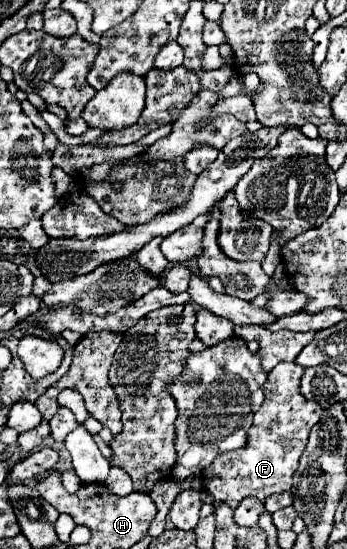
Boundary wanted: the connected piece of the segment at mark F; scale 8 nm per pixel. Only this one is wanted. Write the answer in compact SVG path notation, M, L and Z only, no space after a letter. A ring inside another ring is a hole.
M279 363L269 375L263 387L265 401L255 413L253 425L247 431L245 447L219 455L203 471L205 489L215 497L215 503L227 503L235 509L241 497L255 495L257 499L267 499L273 493L283 493L291 489L293 473L299 467L299 457L307 445L311 427L321 419L321 409L313 401L307 401L299 393L303 369L297 363Z

